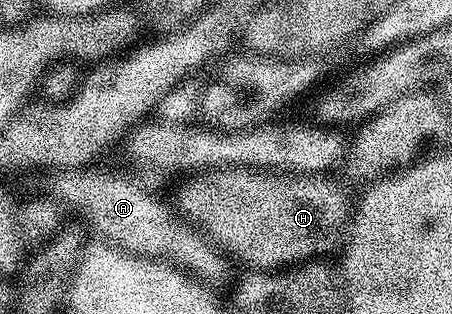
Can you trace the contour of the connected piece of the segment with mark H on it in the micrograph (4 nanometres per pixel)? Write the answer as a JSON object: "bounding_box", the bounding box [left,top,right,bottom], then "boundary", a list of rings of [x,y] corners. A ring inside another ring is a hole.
{"bounding_box":[173,169,353,272],"boundary":[[[220,169],[218,171],[205,171],[184,178],[184,183],[180,185],[179,192],[176,193],[175,199],[173,198],[173,203],[177,208],[178,214],[182,215],[196,231],[202,233],[214,247],[218,247],[224,255],[230,257],[236,264],[238,264],[237,262],[244,263],[244,268],[253,271],[273,272],[288,267],[294,267],[308,261],[319,261],[327,257],[323,255],[329,254],[330,251],[338,252],[340,250],[341,244],[345,239],[345,232],[349,226],[349,216],[352,214],[353,207],[350,202],[347,204],[346,193],[343,192],[333,180],[327,178],[331,177],[324,177],[322,174],[272,173],[258,169]]]}

